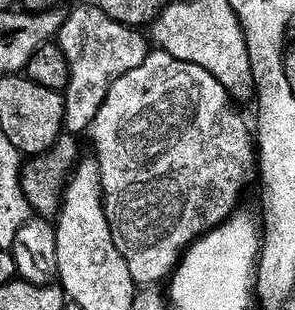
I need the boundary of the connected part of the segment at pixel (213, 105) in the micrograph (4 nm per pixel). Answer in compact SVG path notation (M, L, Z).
M154 50L137 69L131 73L119 77L111 84L107 93L106 101L99 109L98 116L93 121L91 136L93 145L97 149L95 158L101 170L101 190L105 201L105 216L110 223L111 235L114 237L115 245L119 252L126 258L127 266L130 269L130 277L134 284L149 289L153 283L161 283L173 271L173 266L181 259L181 254L211 227L217 227L237 207L237 198L249 179L249 174L255 171L255 135L245 124L245 119L233 108L230 92L219 82L207 69L199 69L199 65L191 65L187 61L179 61L171 57L166 51Z

